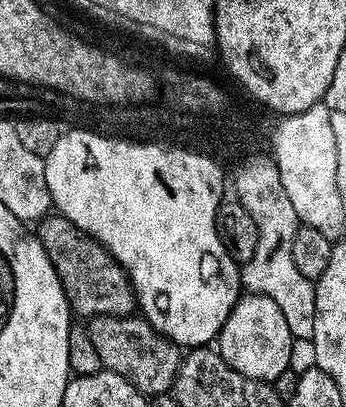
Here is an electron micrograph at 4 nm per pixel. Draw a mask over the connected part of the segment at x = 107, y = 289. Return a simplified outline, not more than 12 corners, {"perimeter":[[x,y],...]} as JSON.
{"perimeter":[[58,212],[34,233],[68,309],[87,320],[137,313],[128,274]]}

